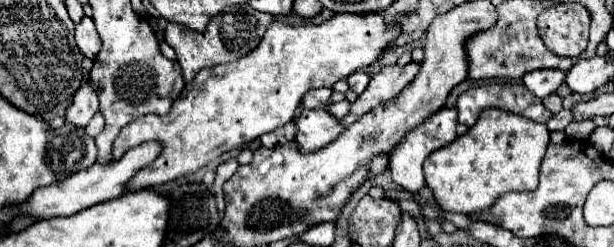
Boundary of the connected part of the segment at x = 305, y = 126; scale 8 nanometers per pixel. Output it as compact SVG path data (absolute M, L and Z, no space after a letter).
M302 109L300 117L296 119L294 143L300 153L312 153L332 143L342 131L344 127L336 117L330 117L326 109Z

